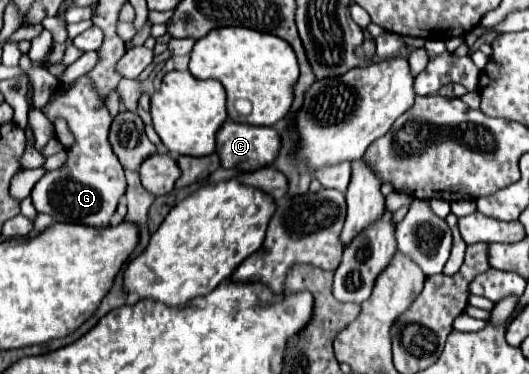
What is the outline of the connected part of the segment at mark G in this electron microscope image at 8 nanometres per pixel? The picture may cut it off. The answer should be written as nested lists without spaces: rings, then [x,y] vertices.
[[[82,75],[60,97],[50,99],[42,113],[52,123],[56,119],[64,119],[68,123],[70,133],[74,135],[74,145],[66,147],[66,163],[60,169],[46,171],[44,177],[34,185],[30,197],[34,201],[36,211],[48,213],[54,221],[60,223],[106,227],[116,211],[118,199],[126,191],[126,179],[124,169],[108,143],[112,115],[102,103],[100,93],[94,89],[94,83],[86,79],[86,75]]]

